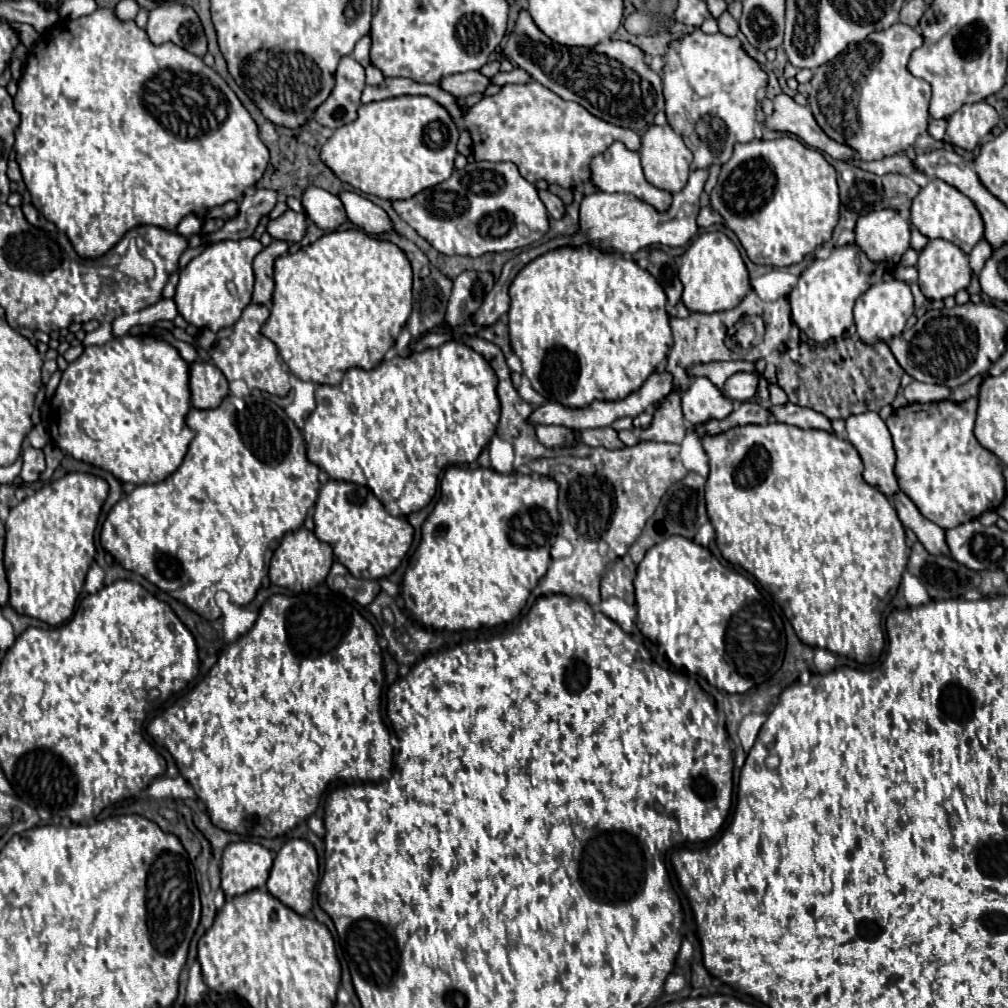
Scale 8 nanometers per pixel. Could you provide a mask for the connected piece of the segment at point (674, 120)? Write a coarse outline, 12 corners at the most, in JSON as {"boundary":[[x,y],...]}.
{"boundary":[[739,38],[669,44],[663,94],[691,170],[755,138],[767,74]]}

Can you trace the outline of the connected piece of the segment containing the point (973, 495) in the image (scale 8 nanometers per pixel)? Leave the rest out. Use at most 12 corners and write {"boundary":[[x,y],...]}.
{"boundary":[[977,396],[887,418],[901,492],[953,528],[997,510]]}

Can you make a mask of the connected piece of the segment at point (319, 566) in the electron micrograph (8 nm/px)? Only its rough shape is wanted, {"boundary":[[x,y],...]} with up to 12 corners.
{"boundary":[[299,528],[273,554],[269,580],[291,592],[321,584],[333,550]]}

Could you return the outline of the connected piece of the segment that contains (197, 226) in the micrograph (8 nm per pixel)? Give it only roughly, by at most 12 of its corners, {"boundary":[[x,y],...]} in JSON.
{"boundary":[[195,214],[183,218],[177,226],[177,234],[199,234],[203,218]]}

